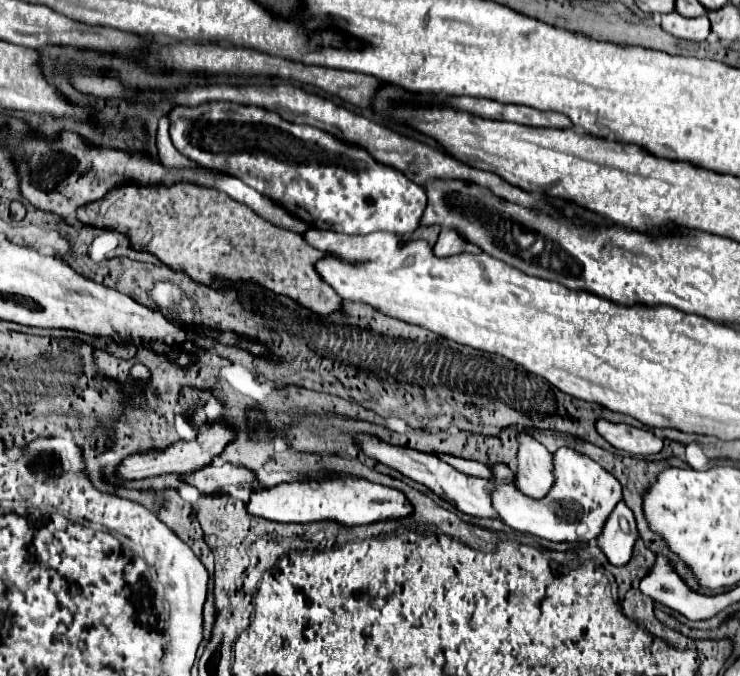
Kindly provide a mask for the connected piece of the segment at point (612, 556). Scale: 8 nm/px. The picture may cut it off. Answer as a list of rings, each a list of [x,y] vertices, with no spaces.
[[[621,501],[609,515],[605,529],[597,541],[613,565],[625,565],[633,555],[633,545],[637,539],[639,531],[635,517],[631,509]]]

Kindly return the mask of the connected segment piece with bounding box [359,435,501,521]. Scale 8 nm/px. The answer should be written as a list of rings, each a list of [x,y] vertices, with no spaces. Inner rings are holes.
[[[359,435],[359,447],[367,455],[371,455],[373,459],[377,459],[377,461],[381,461],[381,463],[397,469],[397,471],[401,471],[403,475],[415,479],[417,483],[427,485],[441,499],[453,503],[461,513],[467,513],[471,517],[485,517],[485,519],[499,519],[501,521],[497,511],[493,511],[493,503],[489,499],[489,491],[493,491],[493,483],[489,483],[489,479],[479,479],[479,477],[465,475],[465,473],[457,471],[455,467],[447,465],[445,461],[441,461],[435,455],[427,455],[427,453],[413,451],[413,449],[407,449],[407,447],[393,447],[389,443],[379,441],[377,437],[369,437],[369,435]]]

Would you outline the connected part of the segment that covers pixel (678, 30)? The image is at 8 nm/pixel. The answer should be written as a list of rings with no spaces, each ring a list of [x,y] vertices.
[[[677,11],[661,15],[661,27],[671,35],[681,37],[681,39],[689,39],[689,41],[705,41],[711,31],[707,15],[689,19],[689,17],[679,15]]]

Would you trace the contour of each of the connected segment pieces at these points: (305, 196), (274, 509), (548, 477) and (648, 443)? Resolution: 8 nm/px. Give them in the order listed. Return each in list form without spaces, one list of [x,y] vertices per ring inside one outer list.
[[[175,107],[169,113],[169,119],[171,141],[181,155],[203,167],[239,177],[245,185],[279,203],[291,215],[315,229],[331,229],[349,235],[367,235],[373,231],[411,235],[419,227],[421,215],[427,207],[427,195],[421,187],[393,167],[377,163],[365,149],[343,143],[325,131],[317,131],[315,127],[289,123],[277,113],[247,107],[247,121],[209,121],[199,109]]]
[[[337,477],[323,483],[281,483],[271,489],[253,491],[251,501],[247,503],[247,511],[279,523],[335,521],[345,527],[357,527],[409,517],[413,513],[413,505],[397,489],[355,477]]]
[[[527,433],[519,435],[519,453],[513,473],[513,485],[533,499],[543,499],[553,487],[551,453]]]
[[[601,419],[597,421],[597,431],[609,445],[635,457],[651,457],[663,449],[663,439],[657,439],[649,427],[631,427]]]

